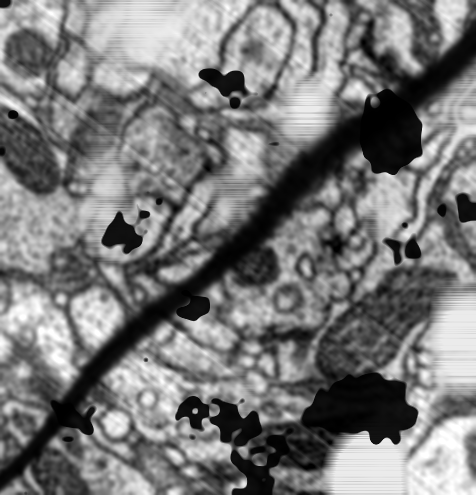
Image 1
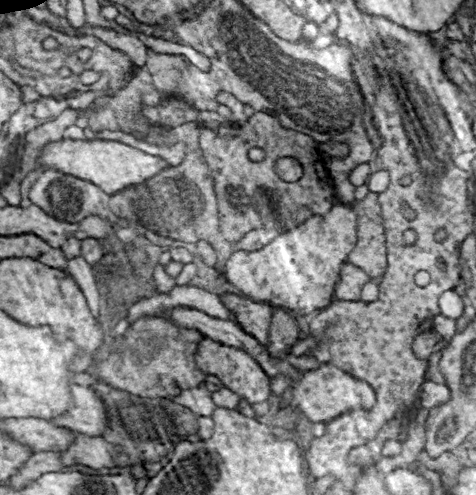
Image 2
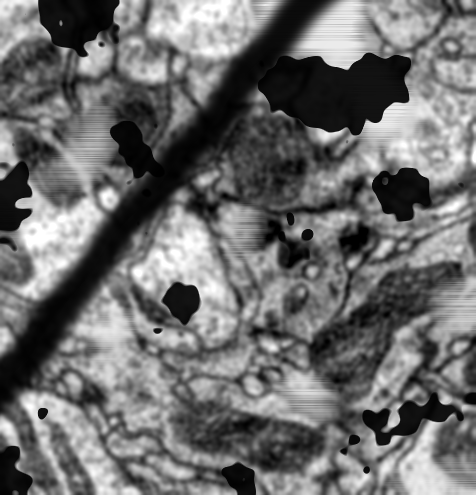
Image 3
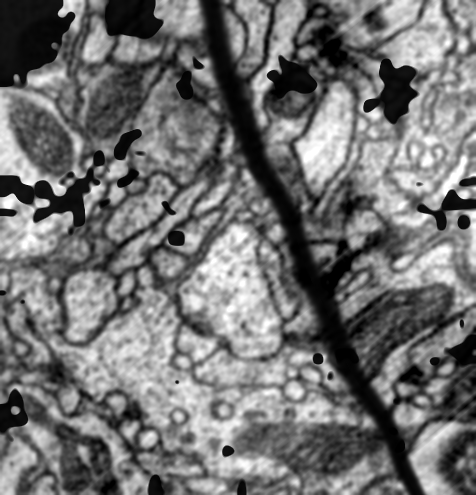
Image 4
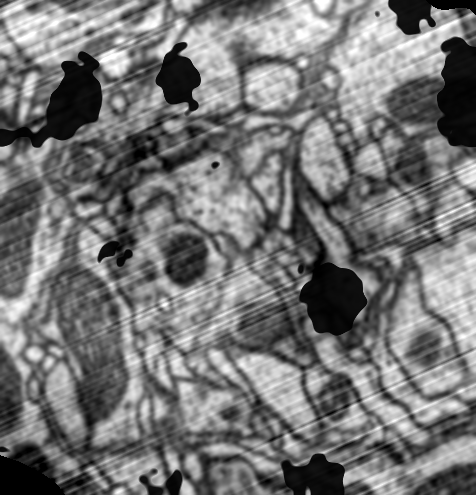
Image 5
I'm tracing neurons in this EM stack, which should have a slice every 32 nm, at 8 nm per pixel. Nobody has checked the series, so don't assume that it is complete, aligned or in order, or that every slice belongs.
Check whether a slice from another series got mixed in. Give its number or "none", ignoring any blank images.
none

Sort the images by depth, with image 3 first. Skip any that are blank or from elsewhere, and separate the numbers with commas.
3, 4, 2, 1, 5

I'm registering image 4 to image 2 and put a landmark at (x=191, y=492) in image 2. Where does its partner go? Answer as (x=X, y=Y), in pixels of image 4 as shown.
(x=31, y=139)

